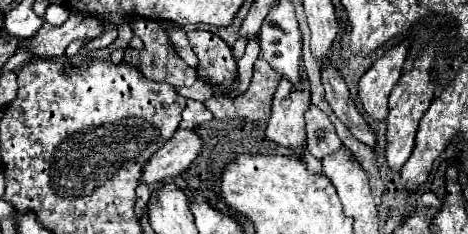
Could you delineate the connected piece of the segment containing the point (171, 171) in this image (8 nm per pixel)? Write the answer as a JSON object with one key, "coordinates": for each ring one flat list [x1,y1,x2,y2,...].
{"coordinates":[[180,128,160,150,156,150,144,164,140,184,160,184,184,172,202,150,202,140,194,130]]}

